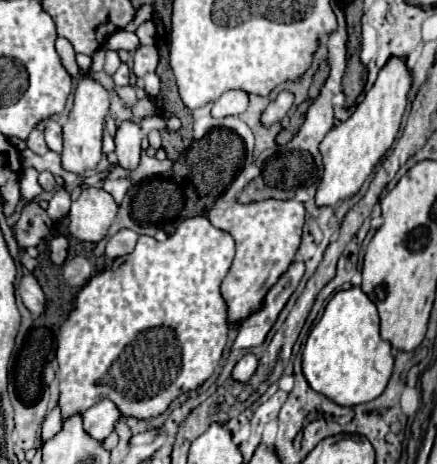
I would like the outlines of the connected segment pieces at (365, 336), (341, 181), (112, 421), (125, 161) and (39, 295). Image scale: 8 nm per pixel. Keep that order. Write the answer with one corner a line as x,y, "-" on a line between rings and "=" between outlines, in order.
360,287
342,289
328,301
324,315
308,335
302,369
314,391
344,407
368,403
382,395
394,369
394,357
390,345
382,345
376,305
=
390,59
382,71
374,87
366,93
364,101
356,107
348,121
338,123
320,143
320,155
324,163
324,175
320,187
316,191
316,207
332,207
338,201
354,197
362,183
372,173
374,165
384,157
384,153
392,147
396,133
400,129
400,119
406,109
406,95
412,83
412,75
402,59
=
102,399
84,411
84,429
98,441
104,441
120,419
118,407
110,399
=
122,123
118,125
114,143
116,143
116,155
118,155
118,165
124,169
136,169
136,159
138,159
138,141
142,141
148,131
144,133
144,125
138,127
138,123
=
28,273
20,279
20,285
18,285
18,293
22,297
22,303
28,307
30,313
34,315
40,315
44,311
44,305
46,305
46,299
44,299
44,291
40,289
38,285
38,279

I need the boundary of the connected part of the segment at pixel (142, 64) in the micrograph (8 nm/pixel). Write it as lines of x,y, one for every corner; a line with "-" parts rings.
138,45
134,51
134,73
136,77
144,77
154,71
158,65
158,49
154,45

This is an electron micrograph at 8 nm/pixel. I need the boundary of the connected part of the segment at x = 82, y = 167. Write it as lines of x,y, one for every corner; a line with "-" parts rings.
58,37
56,39
56,49
58,49
58,55
62,59
62,65
68,69
68,73
74,79
80,81
76,91
74,91
74,107
70,111
68,123
62,125
62,153
60,153
60,159
62,159
62,167
66,171
84,173
88,169
96,169
96,165
102,157
102,131
104,131
104,117
108,115
108,107
110,107
110,95
92,77
80,75
80,69
74,61
74,47
72,47
72,43
68,43
68,39

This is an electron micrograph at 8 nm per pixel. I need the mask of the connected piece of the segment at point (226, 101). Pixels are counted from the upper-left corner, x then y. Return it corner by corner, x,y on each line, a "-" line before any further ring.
226,91
220,99
214,101
212,105
212,115
214,117
228,117
228,115
240,115
248,107
248,93
246,91

